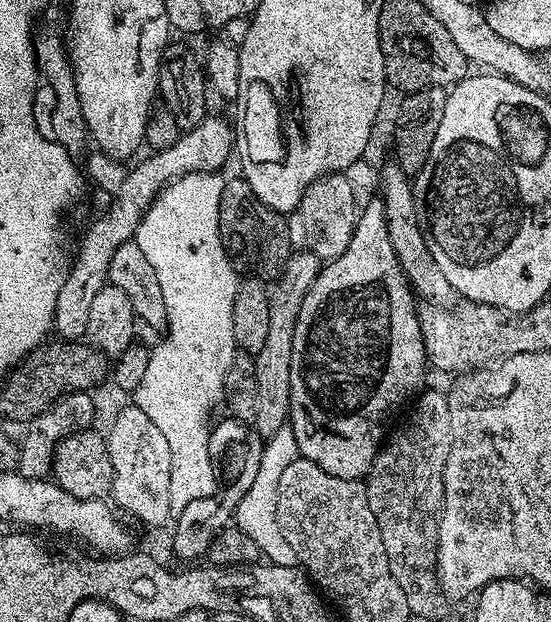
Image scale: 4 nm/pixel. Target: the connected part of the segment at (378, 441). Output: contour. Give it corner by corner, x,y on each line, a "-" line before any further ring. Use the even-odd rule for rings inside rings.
374,199
364,208
362,205
351,245
345,254
326,261
320,267
319,275
301,302
297,326
293,326
289,432
291,428
295,444
299,447
298,455
302,459
321,466
325,474
346,480
363,480
371,472
375,456
385,440
382,424
411,391
414,393
420,387
419,379
427,364
417,300
411,285
407,283
407,275
399,265
393,242
389,242
382,199

